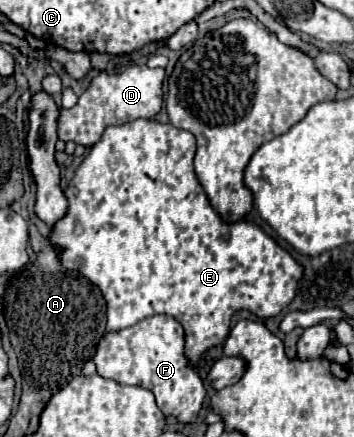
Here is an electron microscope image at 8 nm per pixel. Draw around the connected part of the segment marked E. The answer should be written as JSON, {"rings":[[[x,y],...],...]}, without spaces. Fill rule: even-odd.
{"rings":[[[135,119],[125,125],[107,127],[105,133],[101,135],[101,139],[89,149],[83,163],[75,169],[71,185],[65,189],[65,197],[69,203],[67,213],[51,227],[49,243],[57,251],[57,255],[61,255],[61,265],[65,269],[79,271],[83,277],[87,277],[93,285],[97,285],[101,289],[105,303],[107,303],[107,333],[121,331],[121,329],[131,327],[133,323],[137,323],[145,317],[157,315],[157,313],[171,315],[185,327],[185,357],[191,367],[197,367],[201,361],[201,355],[207,349],[221,345],[225,341],[225,337],[229,335],[229,329],[231,329],[231,315],[235,311],[249,309],[257,317],[267,319],[267,317],[277,315],[281,309],[285,309],[285,305],[289,305],[291,299],[295,297],[295,287],[303,275],[303,267],[285,249],[281,249],[269,235],[265,235],[255,223],[249,223],[249,221],[223,223],[221,217],[217,215],[217,211],[209,205],[209,199],[207,199],[201,183],[197,181],[197,175],[193,169],[193,157],[195,157],[193,133],[177,129],[171,123],[159,123],[155,119]]]}

